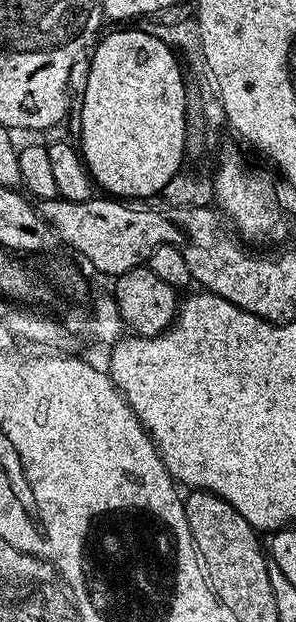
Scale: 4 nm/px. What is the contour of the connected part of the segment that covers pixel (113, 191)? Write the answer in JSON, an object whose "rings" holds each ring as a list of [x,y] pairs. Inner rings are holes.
{"rings":[[[140,27],[125,29],[122,33],[109,33],[96,42],[92,50],[93,62],[89,65],[89,74],[85,77],[85,94],[81,97],[81,141],[79,152],[85,158],[85,166],[89,169],[89,176],[98,186],[106,189],[106,194],[117,199],[133,199],[129,197],[149,197],[152,193],[160,194],[174,176],[181,170],[185,161],[185,74],[183,66],[174,50],[167,43],[155,39],[144,33]]]}

